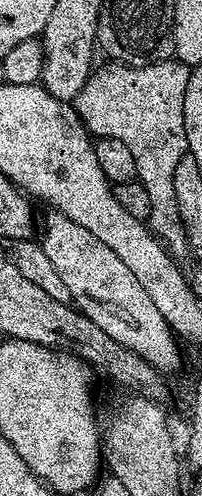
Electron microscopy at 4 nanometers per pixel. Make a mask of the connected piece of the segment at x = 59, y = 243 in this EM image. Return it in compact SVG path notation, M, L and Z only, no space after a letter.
M48 213L48 218L41 222L41 244L45 248L45 256L49 256L53 268L61 276L65 288L69 288L71 302L83 311L101 332L113 336L117 344L137 352L150 366L160 372L175 370L182 364L179 355L180 339L172 333L169 324L165 324L165 316L153 304L153 299L141 288L137 276L129 272L129 268L108 248L93 232L81 228L81 224L73 224L63 214Z

